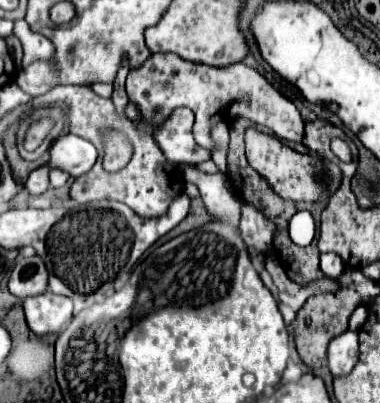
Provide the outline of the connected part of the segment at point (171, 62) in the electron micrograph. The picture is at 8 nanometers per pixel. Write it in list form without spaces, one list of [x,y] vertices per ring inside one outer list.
[[[154,53],[150,55],[140,67],[130,69],[126,79],[126,93],[128,99],[134,101],[144,115],[144,123],[136,123],[142,133],[152,135],[154,125],[162,123],[172,109],[176,107],[188,107],[194,111],[196,121],[192,127],[192,134],[196,143],[212,151],[212,139],[210,139],[210,127],[222,107],[226,109],[230,105],[230,119],[236,115],[244,115],[256,125],[272,131],[278,139],[300,143],[304,137],[304,121],[300,117],[300,111],[296,105],[280,93],[274,85],[266,81],[264,75],[260,75],[256,69],[236,63],[226,69],[216,69],[200,63],[192,63],[186,59],[180,59],[172,53]]]

